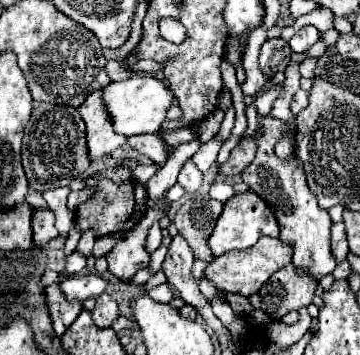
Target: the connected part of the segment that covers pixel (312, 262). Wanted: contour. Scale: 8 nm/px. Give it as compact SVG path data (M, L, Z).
M272 115L260 117L260 135L256 137L258 151L254 161L244 169L242 181L254 191L258 197L270 205L270 209L276 215L276 221L280 225L280 239L294 245L292 263L300 271L310 271L316 279L320 279L326 273L332 273L336 267L336 259L330 253L330 215L328 211L318 207L316 197L310 193L306 185L306 175L302 173L302 161L292 153L286 159L280 159L274 153L274 145L282 139L282 135L288 135L288 123L280 121Z

